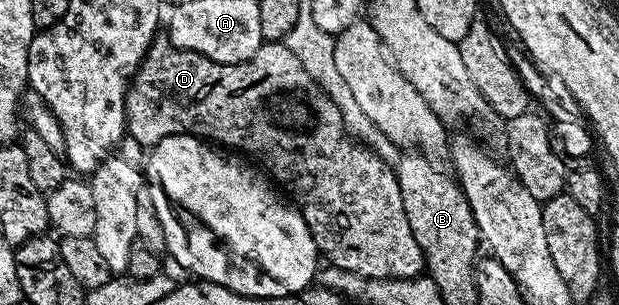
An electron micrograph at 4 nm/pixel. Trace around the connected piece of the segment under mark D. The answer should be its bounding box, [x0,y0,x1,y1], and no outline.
[126,37,424,280]

